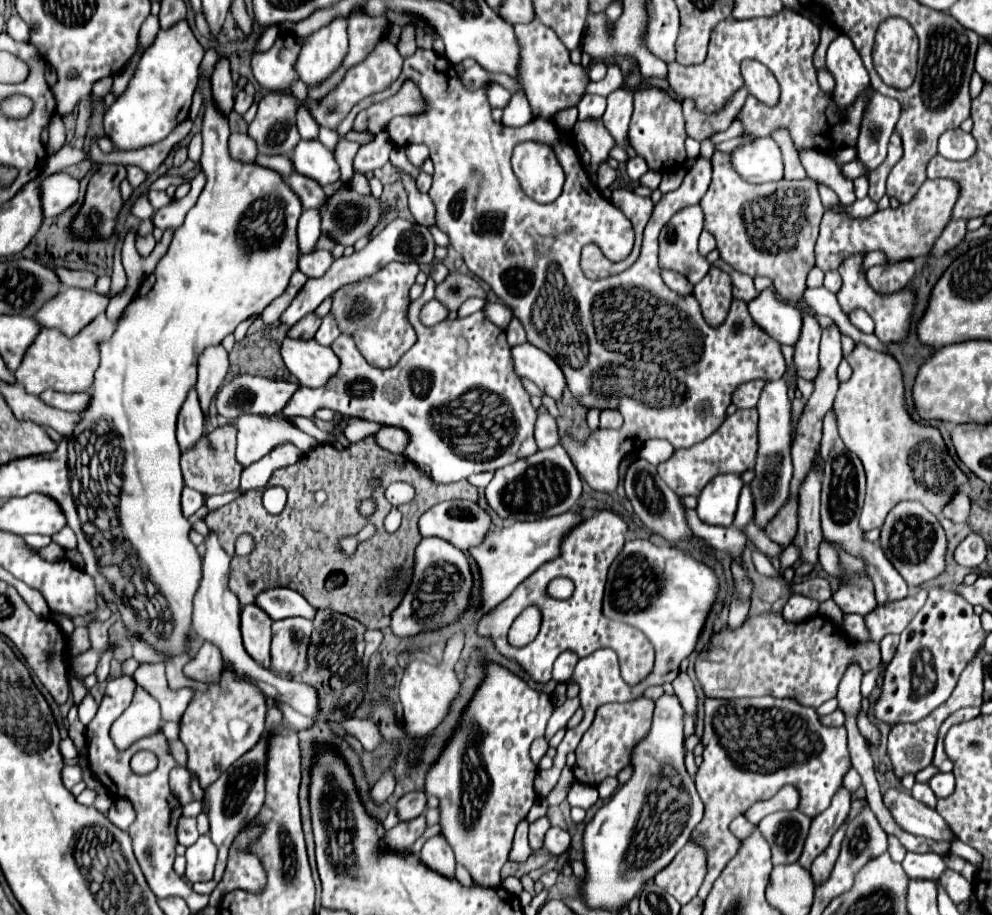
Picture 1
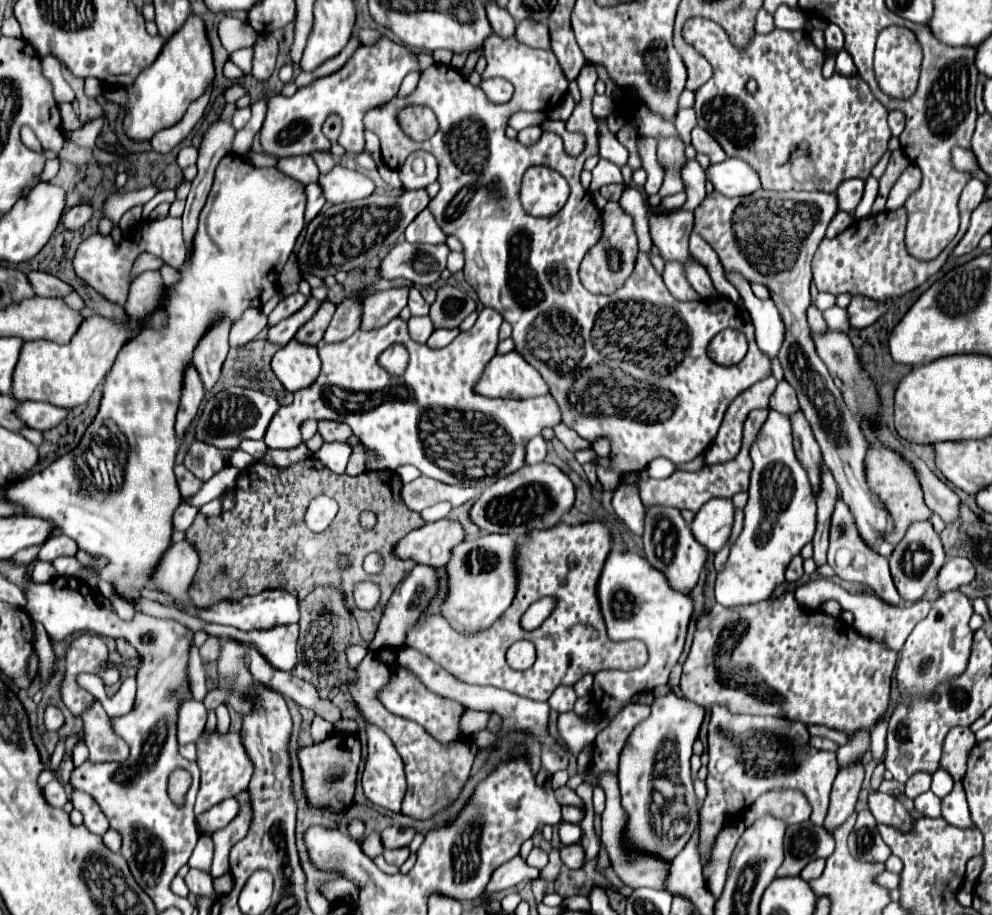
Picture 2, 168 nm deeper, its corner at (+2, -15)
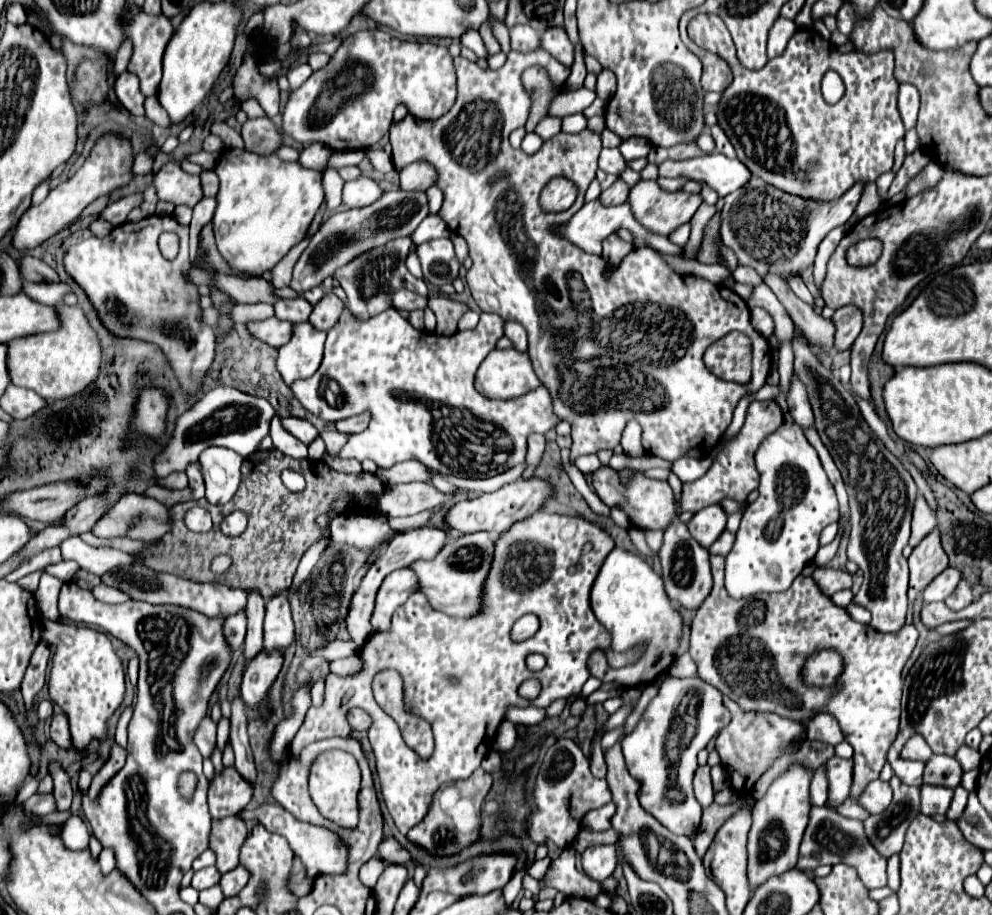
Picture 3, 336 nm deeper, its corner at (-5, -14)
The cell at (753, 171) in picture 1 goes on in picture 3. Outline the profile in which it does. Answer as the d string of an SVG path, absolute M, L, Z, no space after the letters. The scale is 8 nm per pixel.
M718 152L710 156L700 158L688 158L688 160L666 160L658 166L660 176L678 178L684 176L694 182L702 182L708 188L716 190L720 198L726 194L742 188L746 180L750 180L750 170L742 166L738 160L730 160Z

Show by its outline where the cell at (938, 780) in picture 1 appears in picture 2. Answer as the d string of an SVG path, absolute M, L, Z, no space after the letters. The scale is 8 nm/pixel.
M955 783L953 791L941 799L941 811L943 811L943 819L947 823L951 823L955 827L973 827L961 783Z

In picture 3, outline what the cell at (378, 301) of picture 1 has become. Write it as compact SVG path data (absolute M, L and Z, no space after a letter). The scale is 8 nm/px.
M398 290L394 294L394 300L392 300L392 306L398 308L398 310L418 310L418 308L426 308L426 302L428 298L416 294L416 292L410 292L410 290Z

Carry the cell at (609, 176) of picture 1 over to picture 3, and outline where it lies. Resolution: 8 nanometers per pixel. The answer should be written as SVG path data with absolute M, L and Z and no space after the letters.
M618 178L608 190L604 190L604 192L600 194L600 202L602 202L604 206L616 206L616 204L622 204L622 202L628 200L628 192L630 192L628 184L626 184L622 178Z

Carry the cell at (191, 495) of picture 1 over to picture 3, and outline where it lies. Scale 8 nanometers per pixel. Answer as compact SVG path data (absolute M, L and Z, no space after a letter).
M124 494L90 532L98 538L134 538L150 542L166 534L166 530L170 530L170 526L166 526L166 506L140 494Z

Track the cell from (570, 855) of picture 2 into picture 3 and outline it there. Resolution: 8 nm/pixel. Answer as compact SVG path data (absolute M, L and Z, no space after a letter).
M614 844L590 846L582 854L584 874L592 880L600 882L602 878L608 878L616 866L618 866L618 850Z

